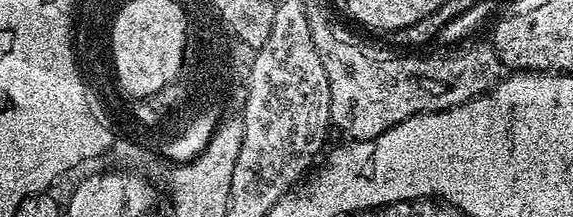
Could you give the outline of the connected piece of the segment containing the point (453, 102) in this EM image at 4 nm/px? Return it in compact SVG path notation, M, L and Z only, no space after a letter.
M312 16L310 38L314 38L314 50L318 50L322 58L322 70L326 70L326 78L330 82L332 124L340 127L348 135L345 137L349 141L373 140L412 116L420 116L424 112L441 112L470 102L496 87L506 72L495 46L487 39L472 38L458 43L454 50L449 51L452 52L449 56L388 56L385 60L379 60L376 56L367 56L362 45L355 44L343 35L332 40L333 32L328 30L328 24L324 24L320 16Z

